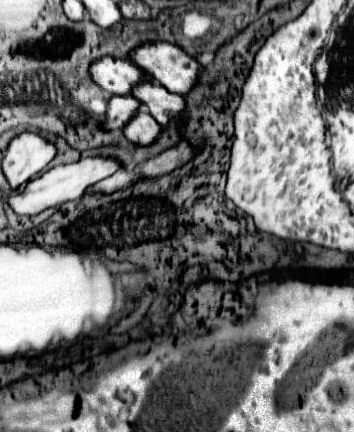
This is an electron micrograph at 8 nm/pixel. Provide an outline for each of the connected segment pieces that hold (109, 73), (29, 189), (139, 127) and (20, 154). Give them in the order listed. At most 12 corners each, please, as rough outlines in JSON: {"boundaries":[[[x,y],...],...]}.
{"boundaries":[[[103,57],[91,77],[113,95],[153,81],[133,61]],[[87,157],[1,197],[17,215],[77,201],[121,165]],[[139,111],[125,127],[125,137],[141,147],[153,145],[161,125]],[[21,133],[3,155],[11,189],[39,175],[55,145],[39,133]]]}

